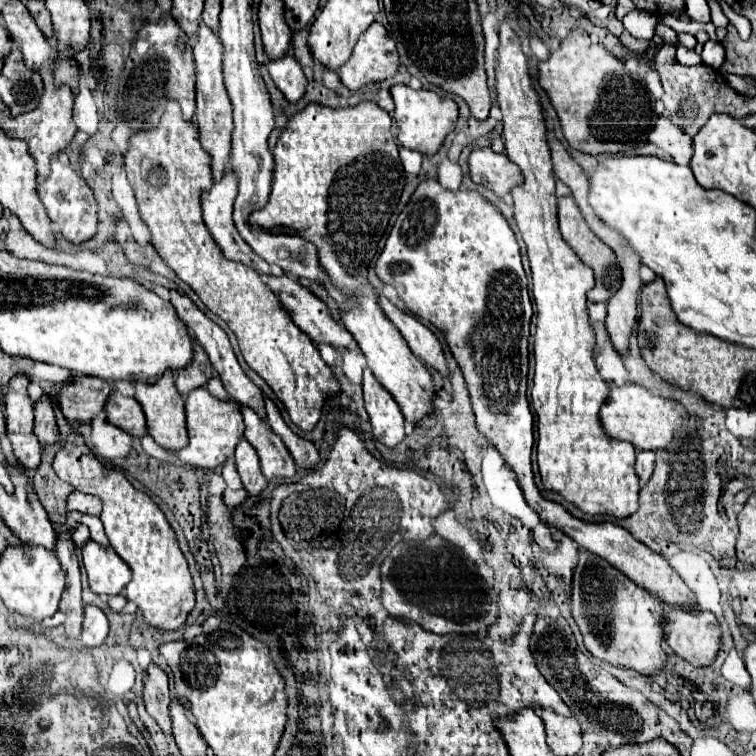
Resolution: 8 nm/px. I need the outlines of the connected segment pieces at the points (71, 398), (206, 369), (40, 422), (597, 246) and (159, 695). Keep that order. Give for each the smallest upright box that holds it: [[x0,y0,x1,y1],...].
[[61,378,113,422],[175,342,213,398],[35,394,59,444],[557,196,621,302],[143,664,171,734]]

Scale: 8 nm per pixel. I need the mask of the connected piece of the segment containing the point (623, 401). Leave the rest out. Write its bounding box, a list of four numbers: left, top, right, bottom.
[599,384,687,450]

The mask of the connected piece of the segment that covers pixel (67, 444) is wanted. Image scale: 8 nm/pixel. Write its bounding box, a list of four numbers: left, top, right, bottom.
[53,432,195,630]

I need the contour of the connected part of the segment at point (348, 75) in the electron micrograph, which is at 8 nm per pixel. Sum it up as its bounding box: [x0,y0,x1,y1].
[339,22,399,90]

